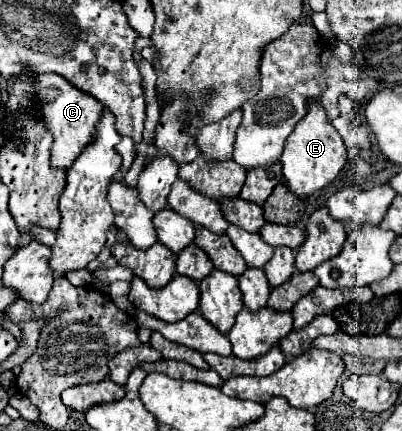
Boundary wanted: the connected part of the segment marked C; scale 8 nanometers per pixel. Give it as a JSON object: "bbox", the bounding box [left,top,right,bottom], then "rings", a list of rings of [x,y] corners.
{"bbox":[31,74,103,170],"rings":[[[59,74],[37,76],[31,92],[35,92],[35,96],[33,96],[35,114],[39,114],[39,118],[43,118],[43,122],[47,122],[47,128],[51,128],[51,134],[53,134],[51,166],[55,166],[59,170],[67,170],[67,168],[71,168],[71,162],[75,162],[75,158],[79,158],[83,148],[95,140],[95,130],[97,130],[99,118],[103,114],[103,108],[99,106],[99,102],[95,98],[91,98],[89,94],[85,94],[81,90],[75,90],[75,86],[71,86]]]}

